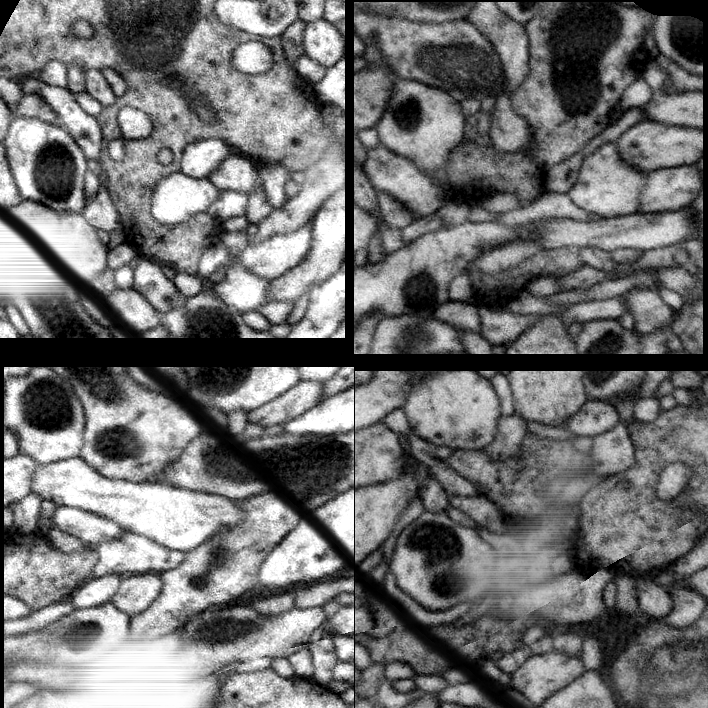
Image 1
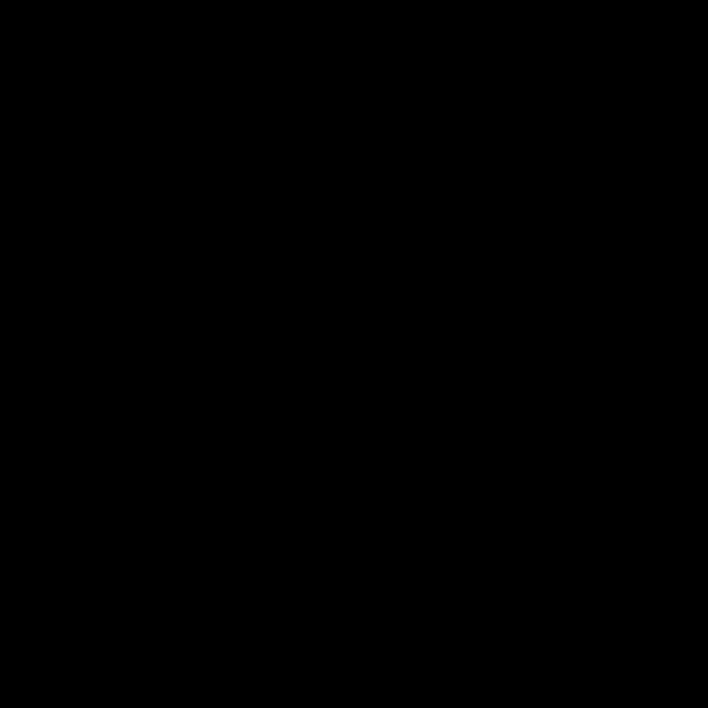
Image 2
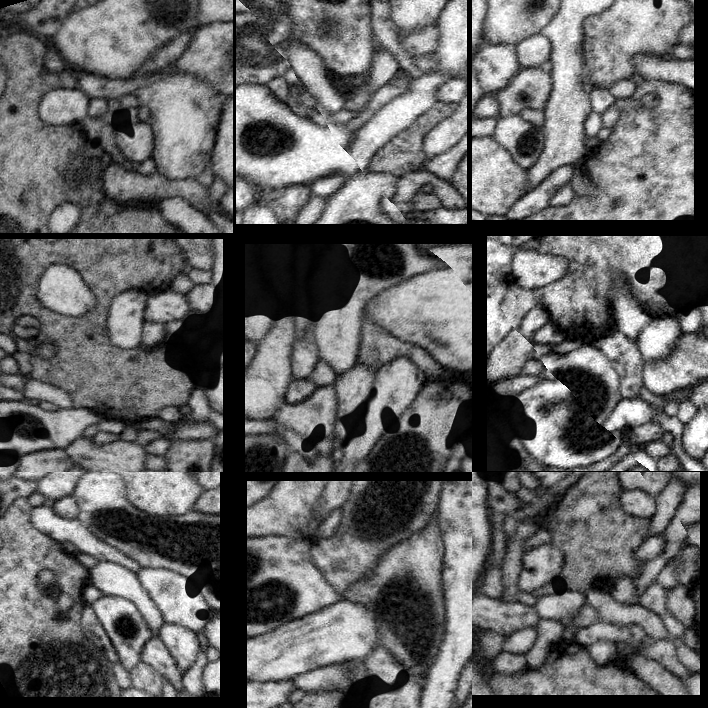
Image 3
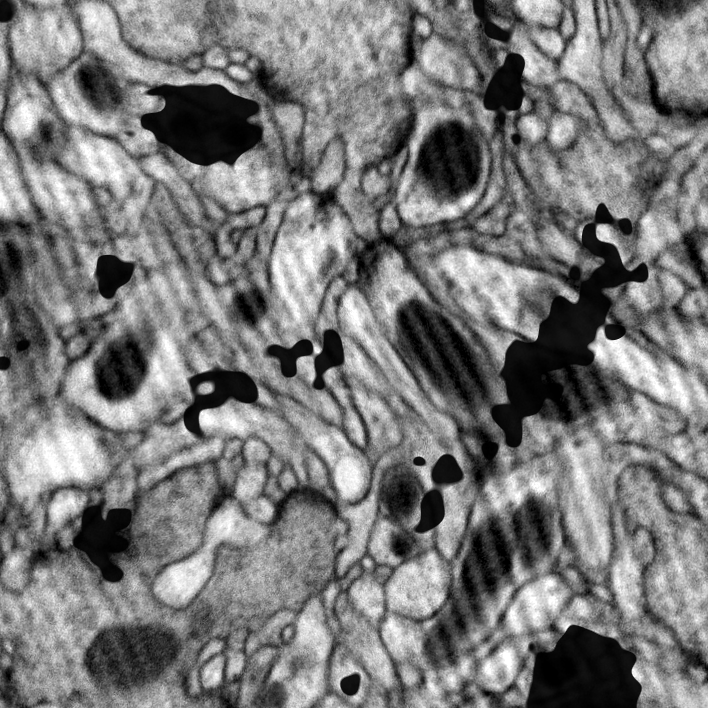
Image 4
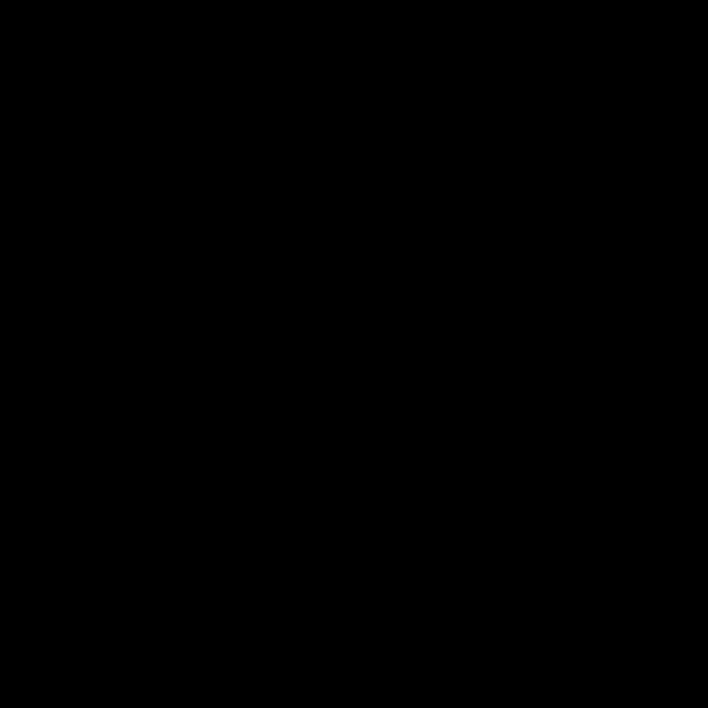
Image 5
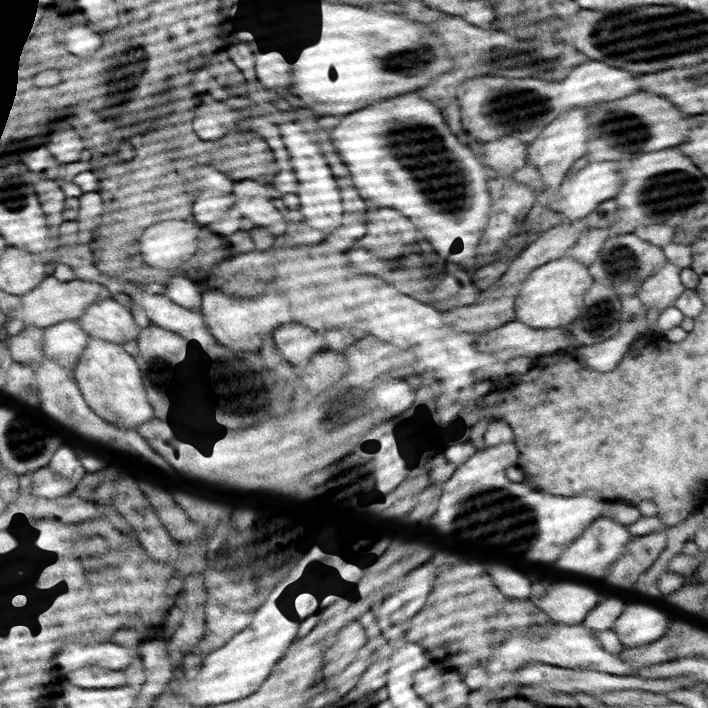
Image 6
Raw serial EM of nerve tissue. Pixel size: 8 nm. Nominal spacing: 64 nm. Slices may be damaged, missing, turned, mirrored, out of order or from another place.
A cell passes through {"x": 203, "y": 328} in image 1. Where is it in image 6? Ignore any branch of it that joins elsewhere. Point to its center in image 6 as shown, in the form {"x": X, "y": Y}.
{"x": 329, "y": 368}

